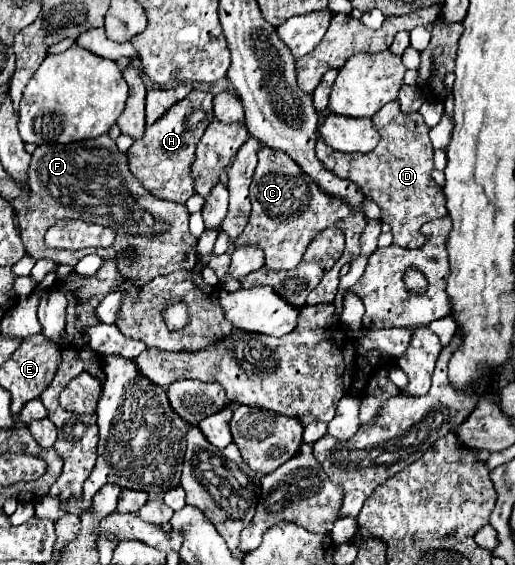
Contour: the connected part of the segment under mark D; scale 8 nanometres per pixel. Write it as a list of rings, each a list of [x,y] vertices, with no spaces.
[[[398,101],[384,105],[372,117],[382,139],[378,147],[366,155],[362,153],[338,153],[322,143],[322,137],[316,139],[318,159],[342,179],[354,181],[366,197],[370,197],[382,209],[380,221],[392,227],[394,245],[404,249],[420,247],[422,233],[420,227],[428,221],[440,219],[446,215],[446,197],[430,177],[434,169],[432,161],[432,143],[428,139],[430,127],[424,123],[420,113],[402,113]]]

